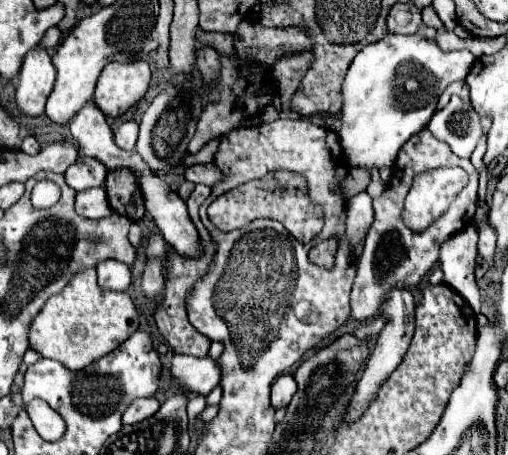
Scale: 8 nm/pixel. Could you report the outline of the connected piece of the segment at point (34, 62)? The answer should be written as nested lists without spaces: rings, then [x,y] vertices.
[[[44,47],[28,51],[22,63],[22,71],[16,81],[16,107],[26,117],[40,117],[44,113],[46,99],[52,91],[56,69],[52,57]]]

